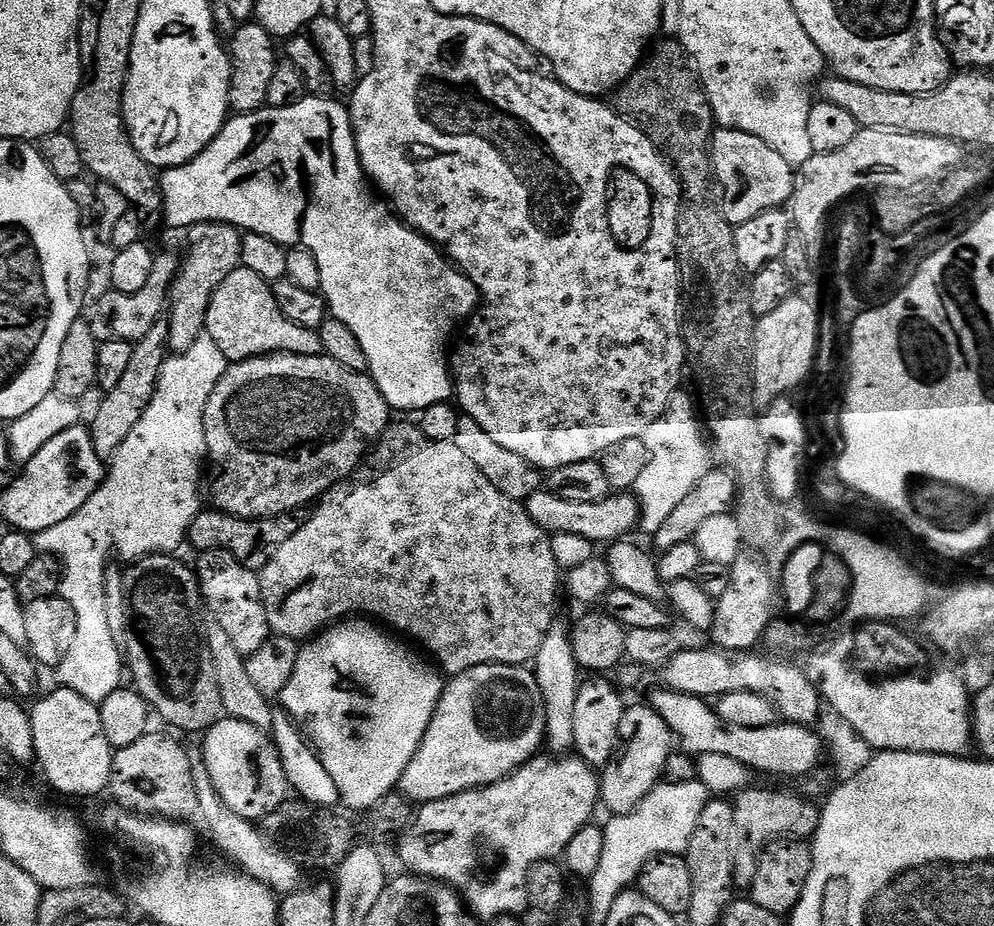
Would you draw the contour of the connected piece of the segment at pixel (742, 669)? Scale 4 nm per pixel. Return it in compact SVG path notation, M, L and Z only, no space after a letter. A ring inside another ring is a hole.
M689 646L683 652L674 654L659 669L659 683L675 692L719 698L731 692L749 692L758 694L772 703L773 708L787 723L815 725L820 716L822 697L820 689L810 682L803 667L783 664L780 660L771 660L768 656L755 656L755 651L725 652L715 646L695 648Z

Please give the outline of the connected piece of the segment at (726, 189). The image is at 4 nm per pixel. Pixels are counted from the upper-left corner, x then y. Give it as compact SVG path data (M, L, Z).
M717 127L710 137L711 154L712 172L724 195L722 211L729 224L745 224L750 218L758 218L758 214L779 209L791 201L794 169L778 150L770 150L762 138L754 138L754 134L733 128Z

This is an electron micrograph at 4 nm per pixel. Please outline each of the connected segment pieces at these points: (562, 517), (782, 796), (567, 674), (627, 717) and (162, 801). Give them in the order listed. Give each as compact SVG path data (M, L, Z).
M541 490L535 492L526 502L530 518L542 526L542 530L549 534L578 534L578 538L586 538L593 542L608 540L615 542L631 537L637 531L640 523L640 503L632 494L613 494L602 502L570 502L562 498L557 492Z
M749 786L739 793L734 800L734 822L736 835L743 842L737 843L734 850L735 883L751 889L752 879L756 873L757 853L752 853L748 844L753 844L756 850L781 838L812 838L816 835L816 827L820 824L821 809L816 808L808 800L803 800L796 792L787 792L784 788L756 788Z
M562 620L552 624L534 661L534 671L546 706L545 747L553 755L565 755L576 745L574 738L574 704L579 692L580 667L574 658L569 625Z
M647 703L625 707L621 737L632 736L623 745L622 751L599 773L600 804L608 807L612 816L626 815L632 812L657 784L661 783L664 767L672 756L674 737L670 726Z
M149 730L145 736L138 738L134 746L119 749L112 758L112 783L110 796L125 812L142 816L155 816L161 820L191 821L197 815L195 780L192 773L193 757L172 736L163 736L156 730Z

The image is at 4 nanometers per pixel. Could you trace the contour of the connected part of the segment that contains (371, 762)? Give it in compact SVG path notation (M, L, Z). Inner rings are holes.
M352 618L347 622L337 623L335 626L321 631L315 638L309 639L300 649L298 666L294 666L294 674L290 677L290 682L286 682L286 690L282 690L278 703L272 709L274 722L271 735L274 737L274 743L280 753L280 760L284 763L284 773L288 775L291 787L295 791L297 788L304 795L301 797L309 804L339 806L341 809L351 810L353 813L360 812L363 808L365 810L375 808L385 796L399 785L406 766L410 766L410 762L430 726L432 716L440 701L440 695L444 693L446 684L441 673L423 655L421 655L422 657L415 656L406 645L391 640L387 636L389 633L383 627L380 629L375 626L380 627L364 618Z

